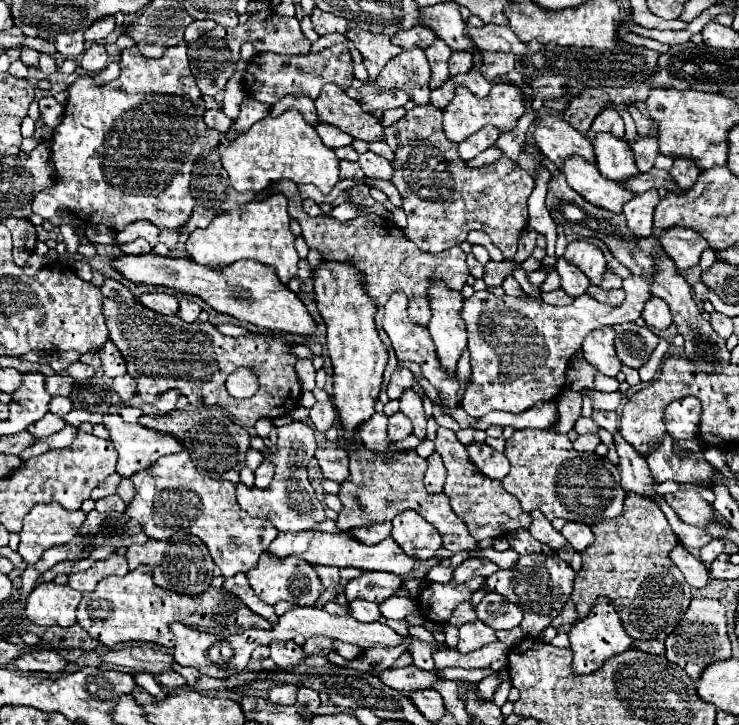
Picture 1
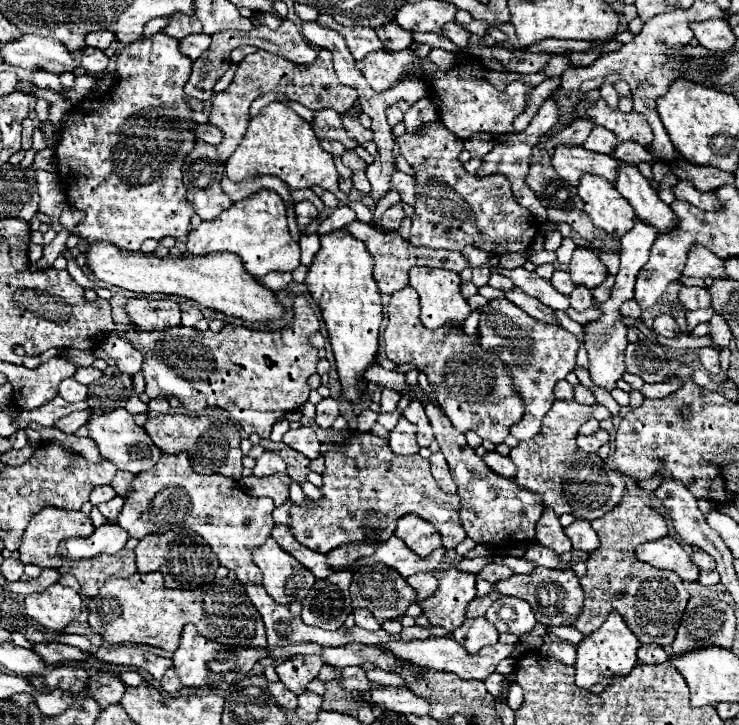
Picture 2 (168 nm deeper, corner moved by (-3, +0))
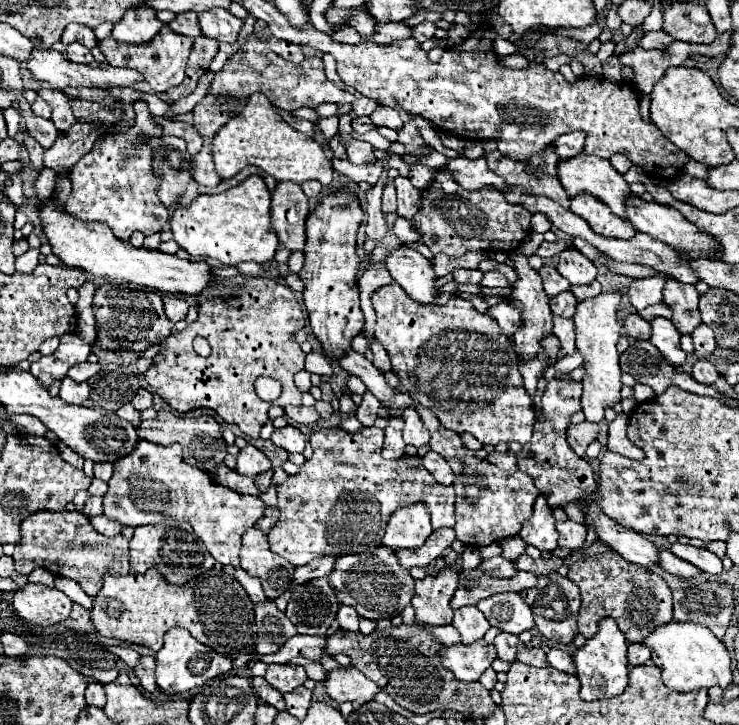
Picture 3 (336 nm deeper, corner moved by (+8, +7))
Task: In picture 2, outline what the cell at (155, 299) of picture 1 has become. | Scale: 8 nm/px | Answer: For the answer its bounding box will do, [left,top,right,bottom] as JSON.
[124,298,180,330]

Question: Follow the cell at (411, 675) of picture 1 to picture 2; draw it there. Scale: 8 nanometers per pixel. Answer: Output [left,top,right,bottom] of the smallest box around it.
[340,666,382,692]

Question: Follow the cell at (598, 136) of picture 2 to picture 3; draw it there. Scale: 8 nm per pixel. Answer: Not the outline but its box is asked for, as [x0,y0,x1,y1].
[551,133,585,159]

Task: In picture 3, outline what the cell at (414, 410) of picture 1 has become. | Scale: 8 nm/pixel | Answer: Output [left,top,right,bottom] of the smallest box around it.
[403,407,431,447]

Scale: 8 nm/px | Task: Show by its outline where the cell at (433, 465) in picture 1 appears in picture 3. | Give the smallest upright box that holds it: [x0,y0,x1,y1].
[423,451,455,485]

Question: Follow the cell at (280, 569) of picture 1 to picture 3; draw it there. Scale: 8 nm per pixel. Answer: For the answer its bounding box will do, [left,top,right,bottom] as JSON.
[239,527,295,599]

